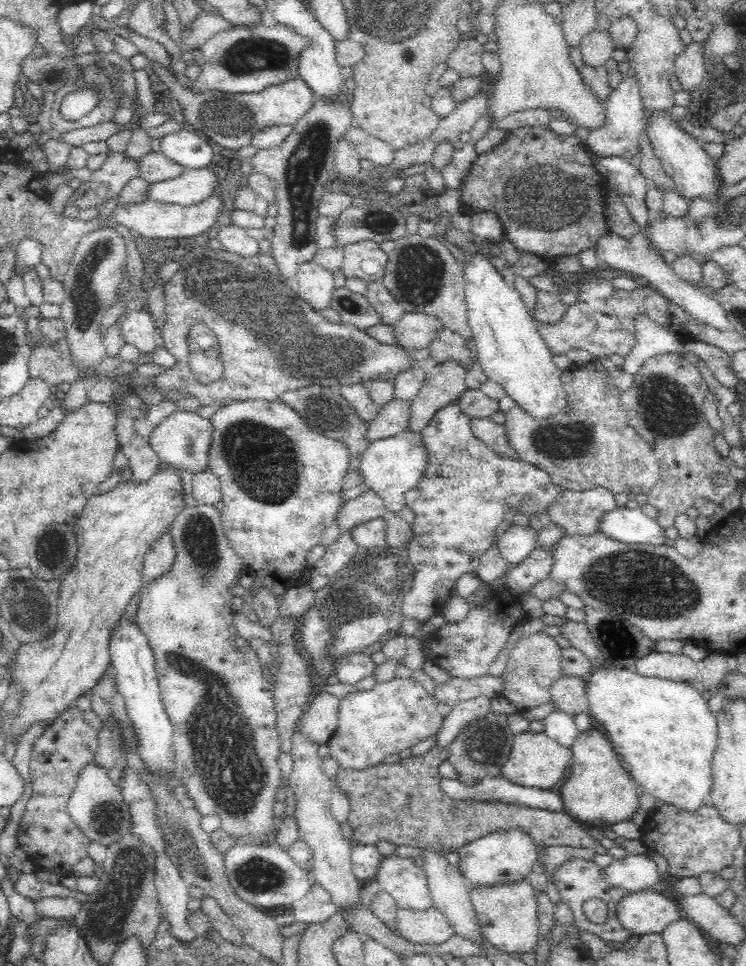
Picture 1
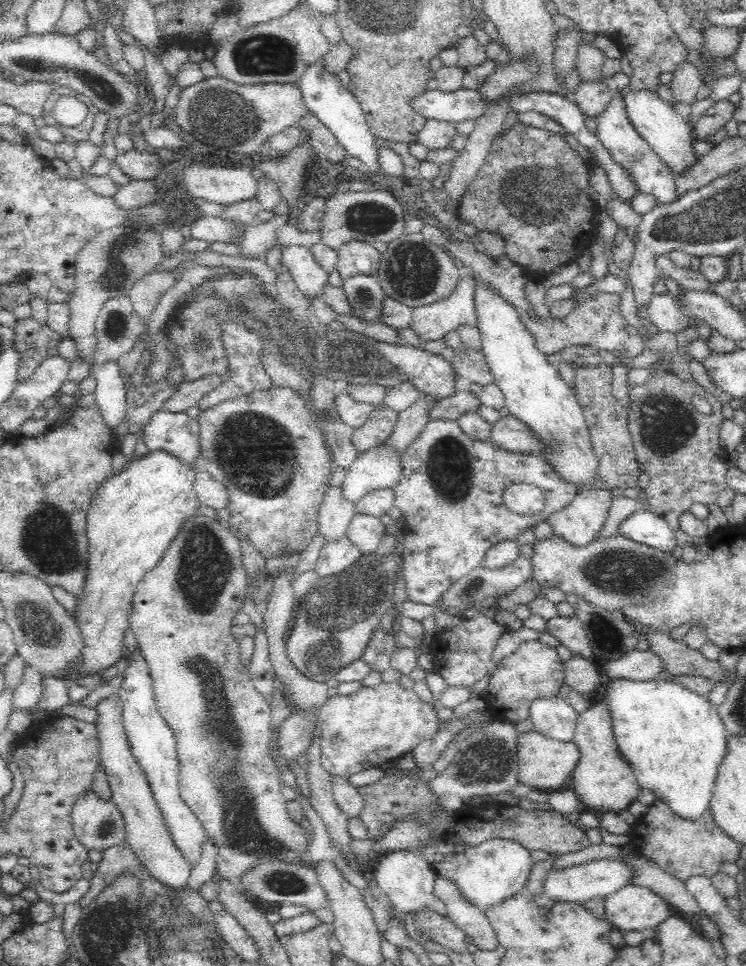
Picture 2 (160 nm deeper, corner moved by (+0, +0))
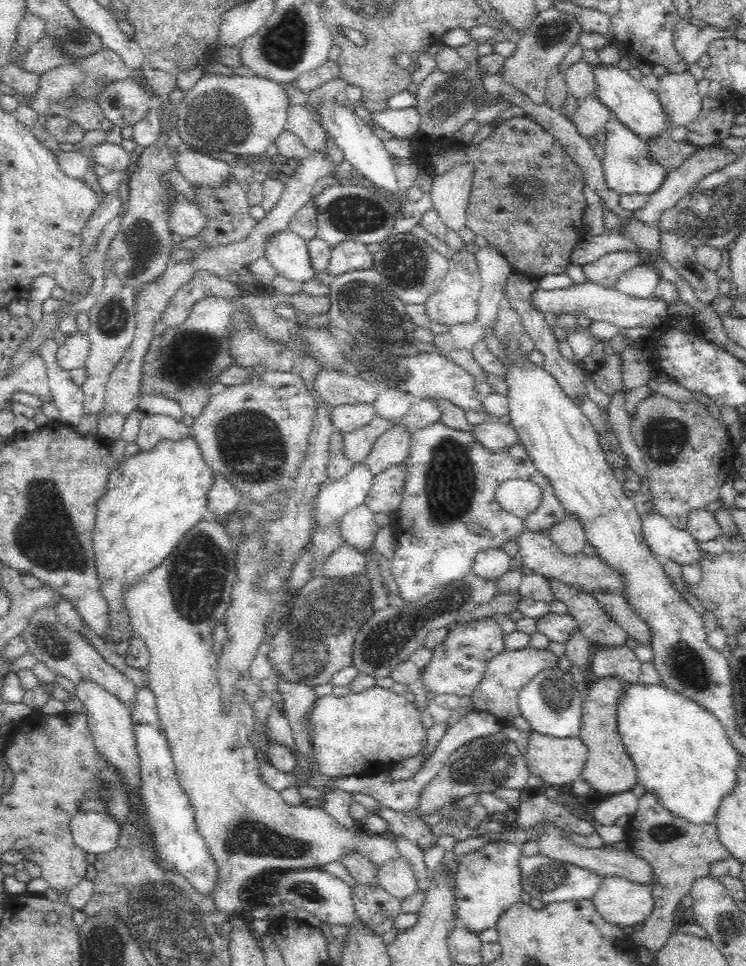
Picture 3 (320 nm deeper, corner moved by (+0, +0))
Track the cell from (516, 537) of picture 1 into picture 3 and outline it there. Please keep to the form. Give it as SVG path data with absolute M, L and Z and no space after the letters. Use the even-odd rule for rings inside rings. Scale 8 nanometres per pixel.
M488 548L476 554L471 571L484 581L495 582L498 578L506 578L511 566L515 566L510 556L500 548Z

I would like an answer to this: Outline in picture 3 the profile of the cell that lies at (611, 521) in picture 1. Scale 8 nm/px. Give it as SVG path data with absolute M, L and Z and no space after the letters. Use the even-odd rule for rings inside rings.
M659 513L641 514L644 541L652 553L663 561L671 560L678 565L699 564L704 553L698 542L686 530L680 530Z

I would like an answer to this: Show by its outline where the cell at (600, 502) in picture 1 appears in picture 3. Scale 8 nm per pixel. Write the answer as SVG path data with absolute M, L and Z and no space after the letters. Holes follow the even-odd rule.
M566 516L549 529L549 538L565 556L576 556L587 543L582 524L574 516Z

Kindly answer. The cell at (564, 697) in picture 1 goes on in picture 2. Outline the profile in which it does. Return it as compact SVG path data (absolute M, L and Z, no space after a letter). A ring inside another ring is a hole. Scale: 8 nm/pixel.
M572 653L571 658L565 662L564 682L580 694L592 693L603 680L598 674L594 658L584 658Z

